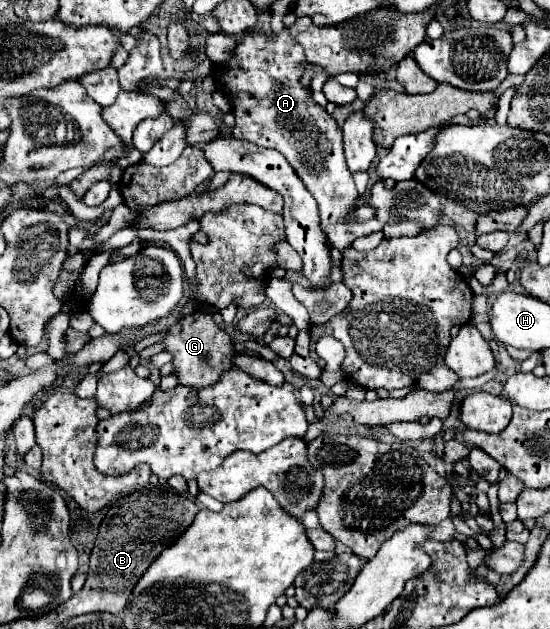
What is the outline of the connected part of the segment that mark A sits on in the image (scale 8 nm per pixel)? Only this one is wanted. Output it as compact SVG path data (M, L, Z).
M287 28L273 36L247 30L239 36L231 60L217 66L213 80L235 114L231 138L247 140L259 148L273 148L287 158L295 174L317 200L321 228L331 246L343 252L351 248L355 238L367 236L377 228L353 218L359 192L343 158L343 134L335 118L313 102L311 90L301 86L301 76L307 66L309 62L303 48L291 38Z

